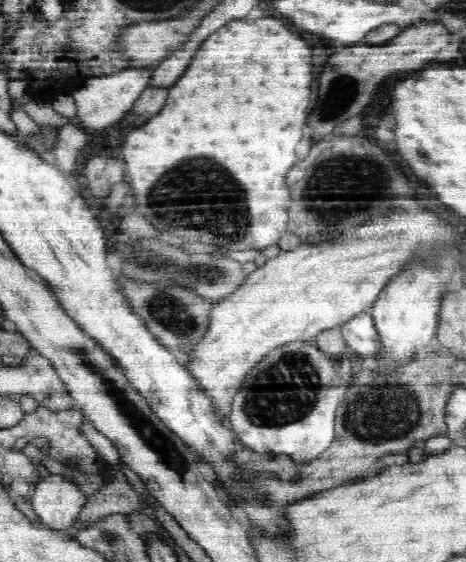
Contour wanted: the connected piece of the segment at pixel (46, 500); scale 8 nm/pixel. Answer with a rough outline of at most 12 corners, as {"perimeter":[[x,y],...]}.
{"perimeter":[[50,473],[35,488],[39,524],[66,532],[86,496]]}

